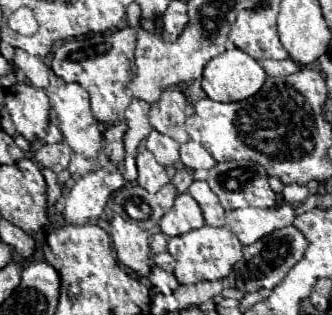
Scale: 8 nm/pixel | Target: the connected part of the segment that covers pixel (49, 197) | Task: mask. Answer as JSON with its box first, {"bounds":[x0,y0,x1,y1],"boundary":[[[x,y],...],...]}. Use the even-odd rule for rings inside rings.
{"bounds":[42,168,62,206],"boundary":[[[42,168],[42,174],[44,174],[44,178],[46,178],[46,202],[48,202],[48,206],[54,206],[56,200],[60,198],[60,194],[62,194],[60,184],[56,182],[56,174],[54,174],[52,170]]]}

